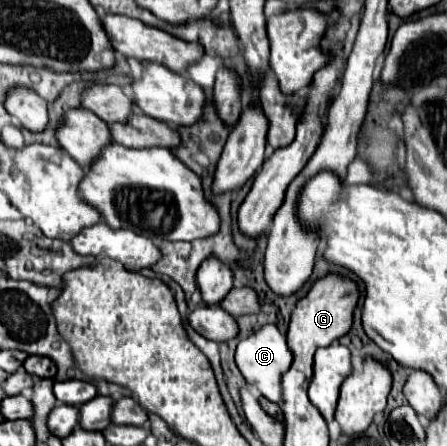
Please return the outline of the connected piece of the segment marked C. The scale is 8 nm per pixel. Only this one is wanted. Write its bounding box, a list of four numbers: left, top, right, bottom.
[235,324,293,404]

